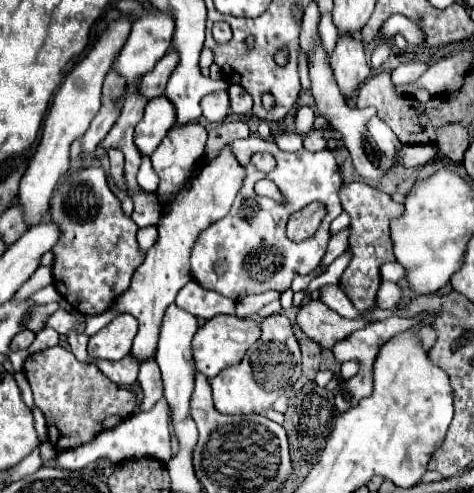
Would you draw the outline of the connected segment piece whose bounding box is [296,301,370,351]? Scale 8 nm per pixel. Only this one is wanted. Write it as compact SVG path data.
M308 301L302 307L298 307L296 323L302 333L306 333L312 341L316 341L322 349L330 351L338 341L366 327L370 319L366 317L344 319L322 301Z

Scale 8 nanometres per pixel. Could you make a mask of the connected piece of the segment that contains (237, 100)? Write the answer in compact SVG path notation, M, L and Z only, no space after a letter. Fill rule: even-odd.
M230 85L228 93L230 93L230 103L232 103L232 113L242 115L242 113L252 111L252 97L244 91L244 87Z

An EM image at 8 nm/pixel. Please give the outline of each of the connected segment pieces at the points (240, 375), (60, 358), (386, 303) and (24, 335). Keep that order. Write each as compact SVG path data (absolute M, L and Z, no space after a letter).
M270 315L262 321L262 337L248 349L244 359L232 367L226 367L216 375L212 383L214 407L224 415L248 415L264 413L272 403L290 389L302 373L300 347L294 337L292 323L286 315Z
M60 345L28 355L24 375L30 381L34 403L46 417L48 441L56 451L68 451L92 441L98 433L116 427L138 409L134 389L112 383L96 365L78 361L72 351Z
M382 283L380 285L380 291L378 291L378 297L376 297L376 303L380 309L396 309L400 307L404 301L404 291L398 283Z
M24 329L24 331L20 331L18 335L14 335L14 339L12 339L12 343L10 343L10 349L12 349L12 351L28 349L34 339L36 339L36 333L30 331L30 329Z

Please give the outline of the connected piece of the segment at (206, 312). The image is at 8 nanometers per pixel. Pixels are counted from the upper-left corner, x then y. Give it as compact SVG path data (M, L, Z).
M190 281L178 291L176 305L182 307L184 311L192 313L198 319L210 319L220 313L234 315L236 303L216 291L208 291L204 287L200 287L196 281Z

